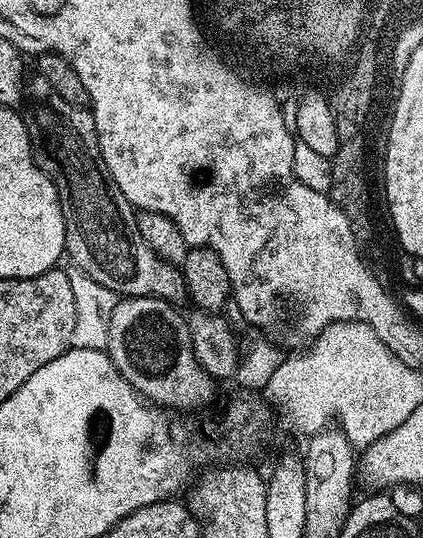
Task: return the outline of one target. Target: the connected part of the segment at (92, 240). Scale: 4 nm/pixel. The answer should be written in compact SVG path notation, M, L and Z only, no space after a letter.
M35 73L25 83L25 106L21 111L23 123L29 133L29 145L31 156L35 163L53 181L57 189L59 204L63 210L65 221L65 255L74 266L80 267L97 285L105 285L105 289L115 292L120 297L145 297L152 295L154 299L168 301L181 301L187 299L187 282L183 279L182 270L176 264L166 263L164 259L158 259L145 245L141 233L137 229L137 211L131 202L117 189L117 185L111 179L107 171L105 161L101 157L101 149L97 141L97 129L95 119L90 110L69 105L69 101L53 90L53 85L45 81Z

